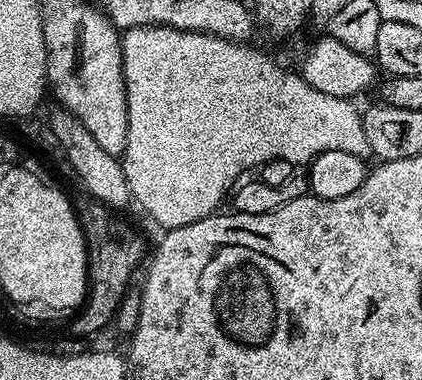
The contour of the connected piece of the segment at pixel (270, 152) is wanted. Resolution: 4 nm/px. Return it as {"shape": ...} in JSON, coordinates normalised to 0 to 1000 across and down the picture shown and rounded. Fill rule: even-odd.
{"shape":[[[336,66],[322,76],[299,79],[289,89],[287,116],[291,124],[291,205],[296,208],[296,239],[301,242],[301,300],[306,303],[306,334],[301,337],[301,384],[289,408],[291,447],[296,450],[296,471],[306,482],[310,495],[310,516],[315,521],[318,537],[332,539],[372,589],[386,592],[389,605],[417,603],[419,597],[438,597],[441,592],[455,592],[467,587],[476,576],[502,568],[521,547],[519,539],[528,529],[528,516],[545,511],[550,505],[552,489],[578,463],[573,461],[583,445],[595,445],[602,439],[616,439],[642,421],[671,418],[682,421],[685,429],[699,439],[713,439],[713,434],[725,437],[739,424],[751,408],[761,408],[770,397],[827,397],[827,408],[846,408],[848,413],[867,416],[872,405],[879,403],[879,389],[874,387],[874,366],[865,366],[865,334],[860,332],[860,303],[858,295],[846,284],[841,289],[844,268],[839,263],[825,261],[820,255],[791,255],[789,250],[770,250],[770,239],[751,239],[751,229],[742,229],[716,197],[706,189],[678,192],[656,163],[642,150],[630,150],[623,139],[611,139],[604,129],[592,129],[597,121],[585,113],[569,116],[562,108],[536,108],[531,97],[507,97],[493,87],[450,87],[436,76],[405,76],[396,66]]]}

